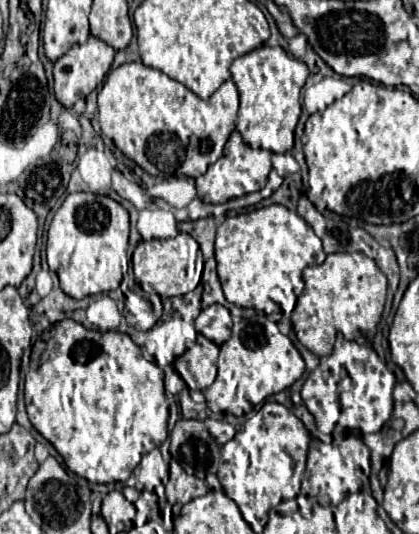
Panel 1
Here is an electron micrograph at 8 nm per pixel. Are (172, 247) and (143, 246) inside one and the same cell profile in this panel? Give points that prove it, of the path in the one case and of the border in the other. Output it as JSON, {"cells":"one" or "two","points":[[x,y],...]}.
{"cells":"one","points":[[156,252]]}

